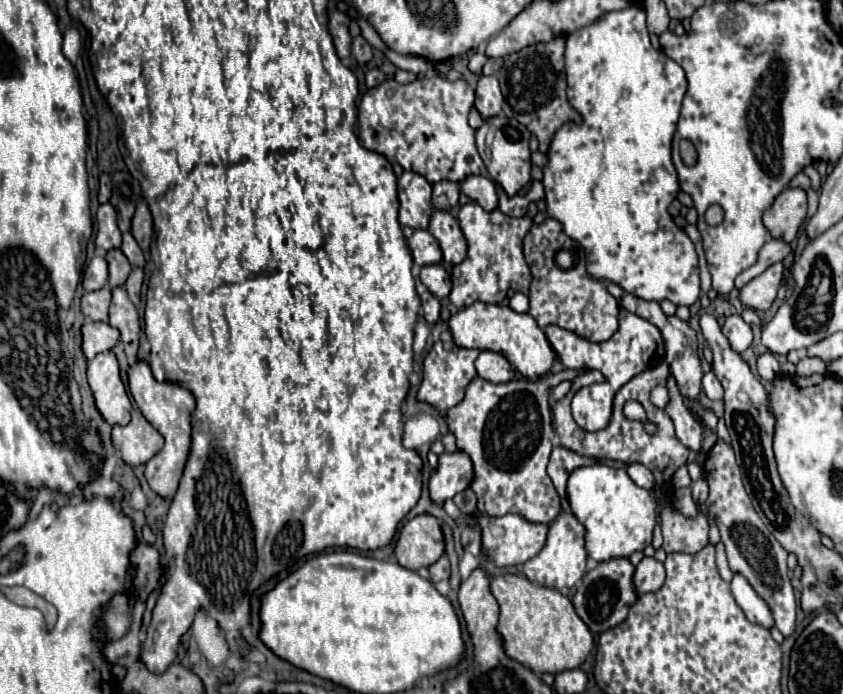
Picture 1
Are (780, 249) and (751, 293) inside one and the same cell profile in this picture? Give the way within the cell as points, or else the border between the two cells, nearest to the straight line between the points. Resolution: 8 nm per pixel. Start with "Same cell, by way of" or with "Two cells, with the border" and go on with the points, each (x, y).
Two cells, with the border (739, 290), (745, 287), (747, 283), (750, 283), (755, 277), (764, 273), (771, 265), (785, 262)

